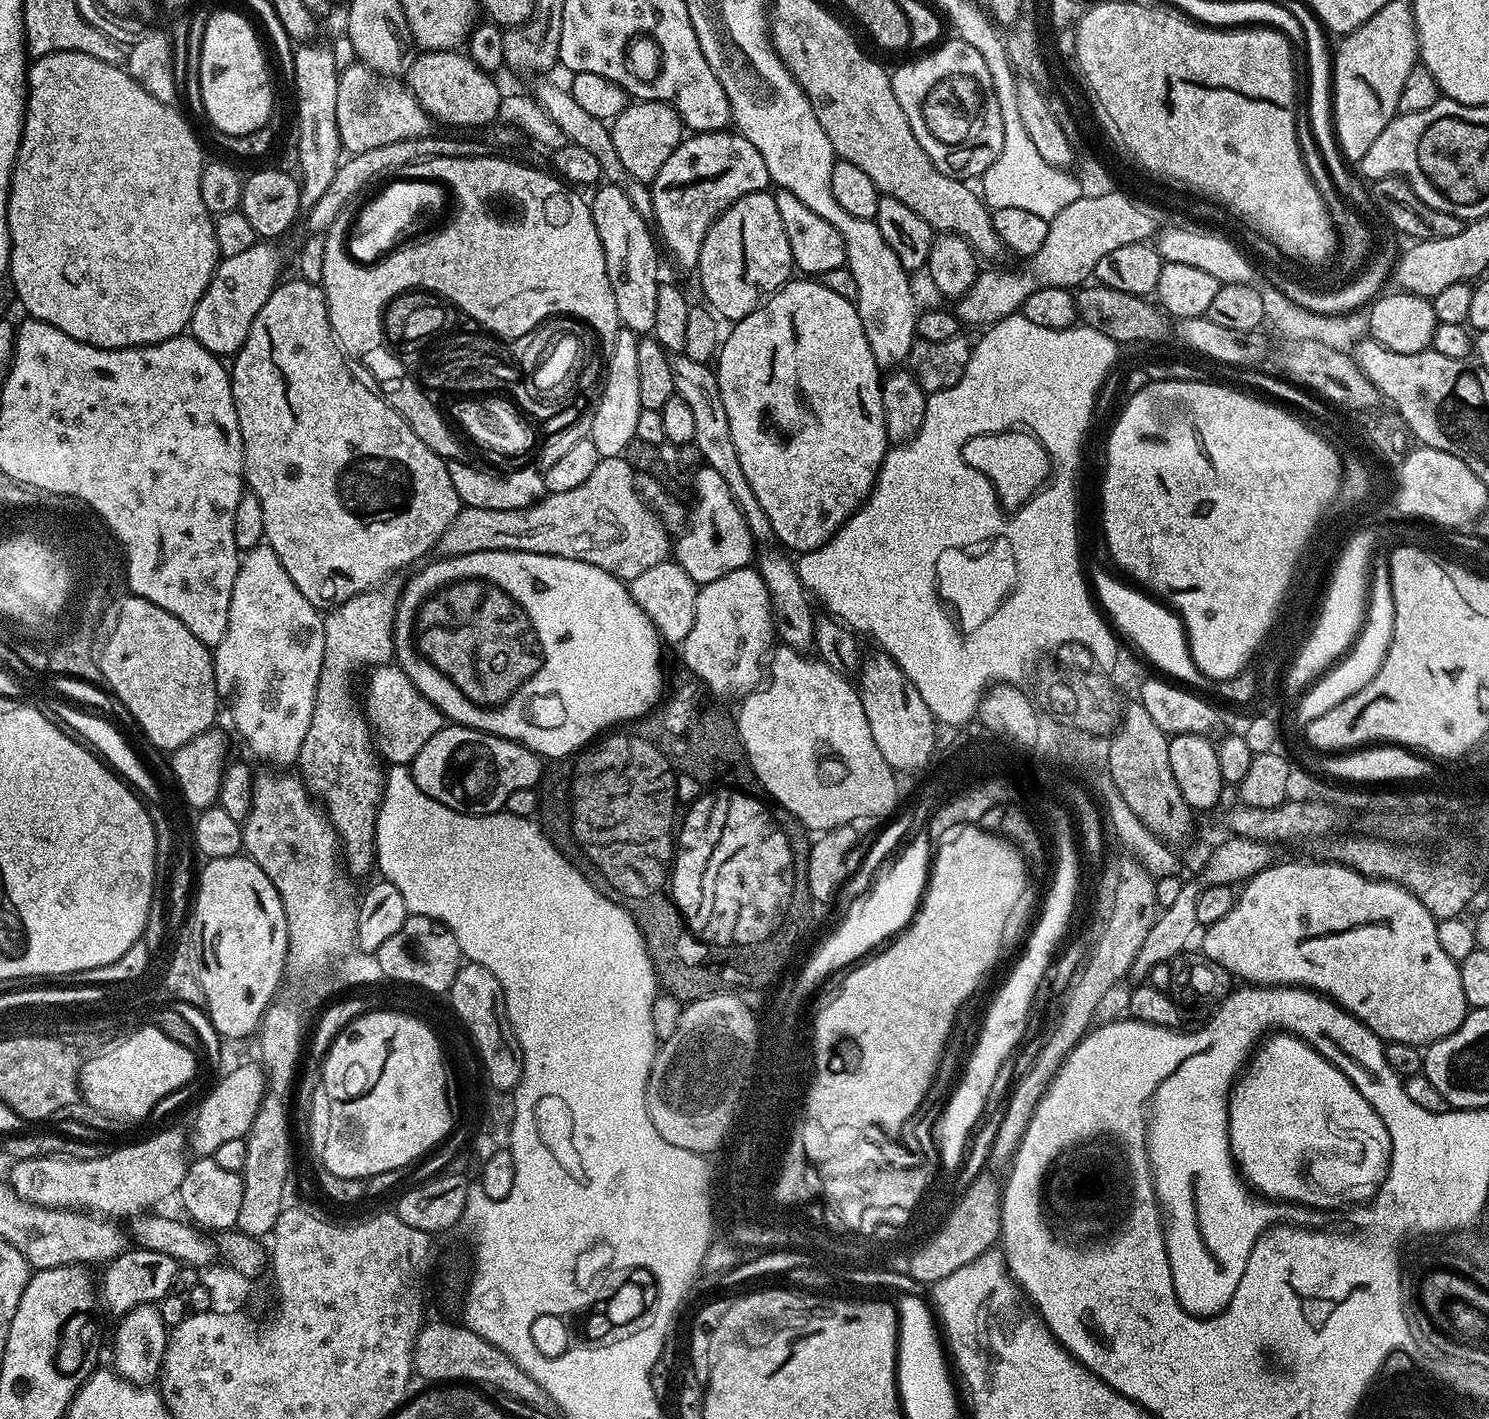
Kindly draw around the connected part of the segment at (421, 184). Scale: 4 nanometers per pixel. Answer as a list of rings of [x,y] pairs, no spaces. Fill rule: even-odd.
[[[401,178],[390,183],[373,199],[367,199],[359,209],[347,238],[347,250],[360,263],[375,263],[409,236],[415,235],[422,224],[434,219],[448,202],[439,184],[430,180]]]

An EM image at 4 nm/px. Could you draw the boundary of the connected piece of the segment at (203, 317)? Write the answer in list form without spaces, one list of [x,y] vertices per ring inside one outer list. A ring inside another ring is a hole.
[[[257,242],[254,246],[250,246],[250,250],[245,250],[242,254],[223,257],[217,263],[216,273],[212,276],[208,289],[202,294],[202,298],[194,310],[190,334],[199,344],[206,346],[206,350],[213,352],[215,356],[221,358],[235,357],[250,334],[250,326],[254,322],[258,310],[262,310],[262,306],[266,306],[266,298],[270,298],[270,294],[275,290],[276,285],[281,283],[280,256],[268,244],[271,243]]]

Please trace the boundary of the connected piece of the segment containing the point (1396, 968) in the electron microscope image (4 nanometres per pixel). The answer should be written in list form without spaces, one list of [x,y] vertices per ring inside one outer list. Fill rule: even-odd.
[[[1277,862],[1272,867],[1262,870],[1258,875],[1252,877],[1243,885],[1244,889],[1239,889],[1236,897],[1236,905],[1230,910],[1230,914],[1226,914],[1226,918],[1221,918],[1219,922],[1207,925],[1203,929],[1204,932],[1204,947],[1202,952],[1213,961],[1214,964],[1225,969],[1229,977],[1236,978],[1241,976],[1241,981],[1247,982],[1252,986],[1295,986],[1297,988],[1310,988],[1314,992],[1319,992],[1320,995],[1328,997],[1340,1005],[1341,1008],[1346,1009],[1354,1018],[1358,1018],[1364,1023],[1375,1036],[1379,1036],[1381,1041],[1387,1042],[1393,1040],[1394,1042],[1402,1042],[1403,1044],[1414,1044],[1417,1046],[1427,1046],[1436,1040],[1440,1040],[1446,1034],[1454,1034],[1454,1030],[1458,1030],[1458,1026],[1462,1026],[1465,1016],[1468,1015],[1470,1009],[1466,1002],[1466,994],[1462,994],[1462,984],[1459,972],[1459,965],[1457,961],[1450,958],[1450,954],[1446,954],[1446,950],[1442,950],[1442,946],[1438,946],[1438,934],[1436,932],[1436,917],[1430,914],[1430,910],[1426,910],[1426,906],[1422,906],[1422,902],[1418,902],[1418,898],[1410,890],[1406,890],[1400,884],[1391,884],[1388,880],[1381,880],[1370,876],[1364,876],[1361,872],[1355,872],[1354,869],[1348,867],[1347,864],[1338,864],[1335,862],[1323,862],[1324,864],[1283,864]]]

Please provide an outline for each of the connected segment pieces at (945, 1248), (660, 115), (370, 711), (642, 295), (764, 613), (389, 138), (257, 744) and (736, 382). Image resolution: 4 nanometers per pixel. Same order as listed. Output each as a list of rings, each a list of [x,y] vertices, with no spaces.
[[[988,1174],[977,1176],[976,1181],[962,1191],[964,1203],[960,1204],[955,1216],[952,1216],[936,1241],[930,1242],[928,1248],[917,1256],[915,1264],[912,1264],[917,1285],[931,1286],[938,1283],[942,1278],[954,1274],[954,1270],[962,1270],[962,1266],[976,1260],[999,1241],[1001,1195],[1001,1189],[997,1184],[995,1186]]]
[[[642,100],[629,103],[628,107],[611,121],[614,150],[622,158],[622,166],[636,180],[650,182],[662,170],[662,162],[674,154],[680,145],[686,129],[680,119],[680,113],[671,103],[662,100]]]
[[[395,662],[381,664],[380,667],[371,669],[369,676],[372,677],[368,680],[368,693],[365,694],[364,700],[362,696],[362,708],[374,737],[374,747],[389,765],[411,765],[418,750],[422,750],[422,746],[426,746],[426,742],[430,742],[430,738],[434,738],[434,734],[438,734],[438,730],[445,727],[446,717],[420,693],[414,682],[410,682],[410,678],[402,671],[399,664]]]
[[[604,182],[593,192],[596,193],[590,196],[590,207],[602,250],[606,254],[606,274],[610,274],[610,290],[614,290],[618,318],[621,325],[631,332],[651,333],[658,307],[658,286],[662,283],[660,260],[656,257],[657,237],[649,221],[638,214],[634,202],[626,196],[626,190]]]
[[[739,568],[703,585],[696,593],[693,622],[685,638],[687,663],[700,674],[713,697],[739,697],[757,687],[762,680],[760,659],[764,651],[766,656],[768,643],[774,640],[771,598],[757,569]]]
[[[355,62],[344,71],[340,72],[338,82],[338,106],[336,107],[336,121],[338,122],[338,134],[343,151],[348,154],[374,150],[374,146],[384,146],[390,142],[402,140],[417,140],[420,136],[429,135],[433,131],[433,117],[418,102],[418,98],[412,93],[407,83],[396,78],[380,76],[364,64]]]
[[[261,542],[256,548],[247,549],[243,553],[238,574],[234,578],[234,594],[230,594],[230,618],[226,626],[226,634],[222,642],[214,648],[212,665],[216,675],[216,690],[221,697],[228,696],[232,692],[232,720],[240,731],[242,739],[248,743],[248,748],[260,760],[265,760],[268,766],[292,766],[300,759],[300,747],[302,738],[306,738],[306,730],[310,730],[310,718],[314,718],[314,702],[318,690],[318,678],[324,661],[324,622],[321,613],[306,598],[302,598],[302,590],[290,582],[290,574],[282,570],[282,562],[278,562],[278,554],[268,547],[267,543]]]
[[[789,279],[787,284],[771,293],[749,316],[744,316],[731,325],[732,333],[729,336],[727,333],[719,345],[714,369],[718,386],[721,388],[726,417],[730,422],[730,437],[741,462],[742,473],[745,474],[759,506],[769,519],[773,537],[777,541],[780,539],[785,544],[780,543],[785,549],[793,548],[796,554],[803,554],[821,548],[868,499],[868,493],[872,491],[880,474],[884,456],[888,453],[890,441],[883,414],[882,370],[874,362],[874,354],[870,350],[870,342],[866,342],[866,330],[862,330],[862,317],[858,314],[855,303],[828,289],[819,279],[796,279]]]

